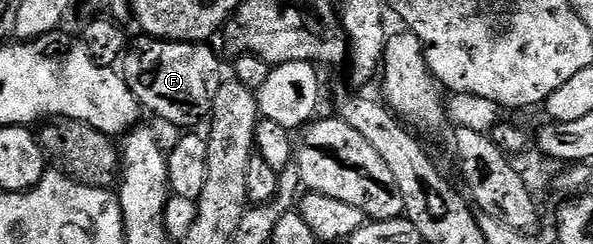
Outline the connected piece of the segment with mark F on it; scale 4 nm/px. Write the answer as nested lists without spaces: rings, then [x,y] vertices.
[[[156,40],[149,44],[151,45],[147,46],[137,57],[126,63],[125,69],[123,68],[125,82],[140,102],[142,110],[148,114],[150,112],[167,124],[181,129],[179,131],[191,131],[198,128],[199,123],[204,124],[212,116],[215,96],[225,80],[218,55],[210,48],[210,44],[204,42]]]

